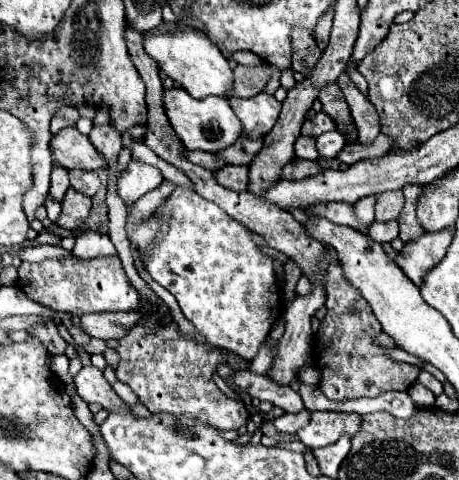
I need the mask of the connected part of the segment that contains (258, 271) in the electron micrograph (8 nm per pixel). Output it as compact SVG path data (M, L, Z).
M178 188L168 200L172 208L168 232L160 234L158 218L152 214L134 230L132 246L144 252L158 238L152 258L146 262L150 276L178 300L182 314L210 344L252 360L278 320L278 308L282 312L270 258L258 250L246 226L232 220L214 202L200 198L194 190Z

